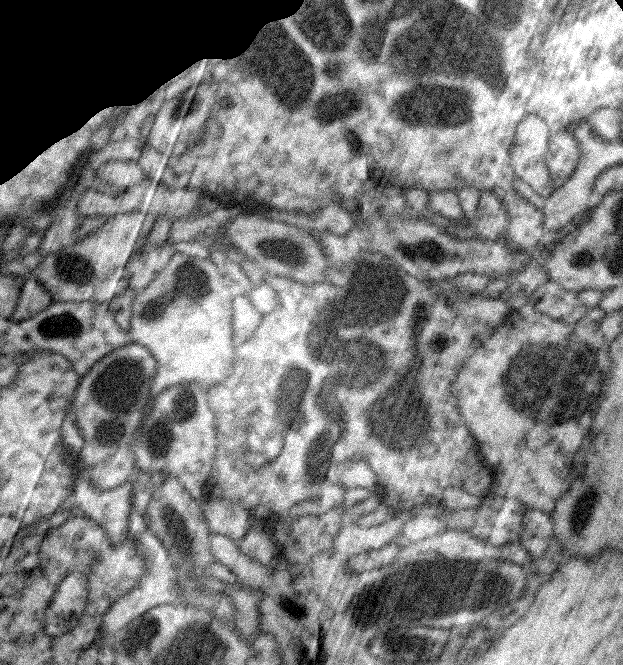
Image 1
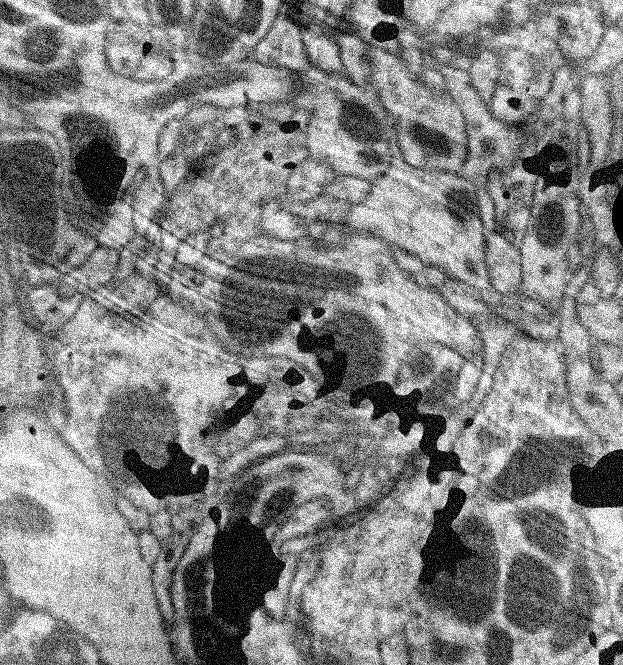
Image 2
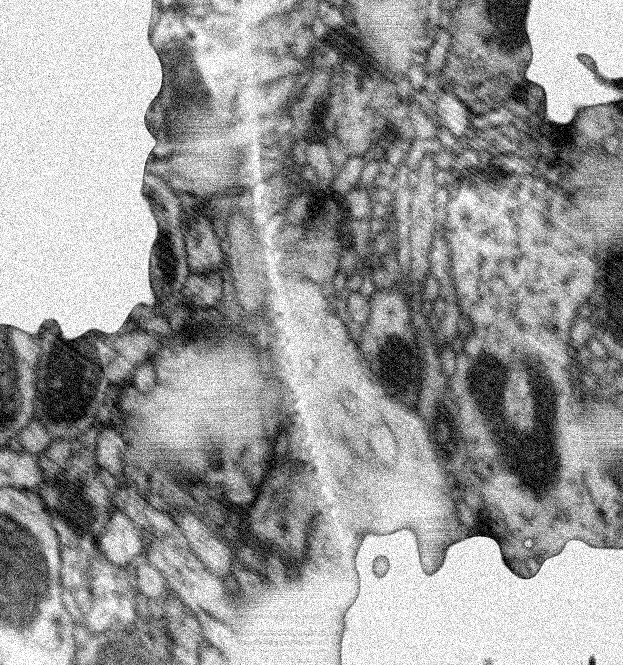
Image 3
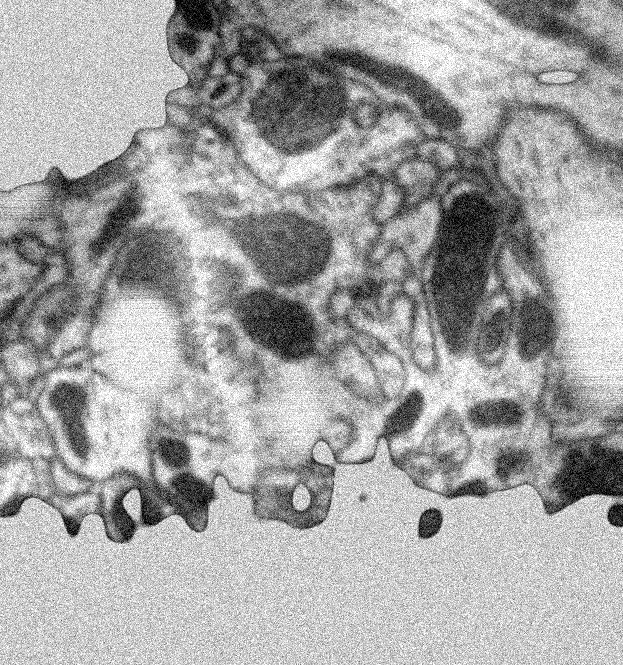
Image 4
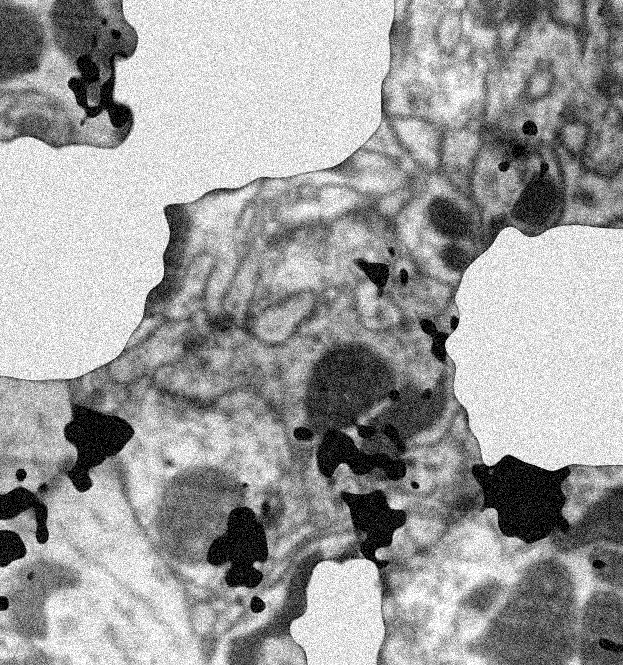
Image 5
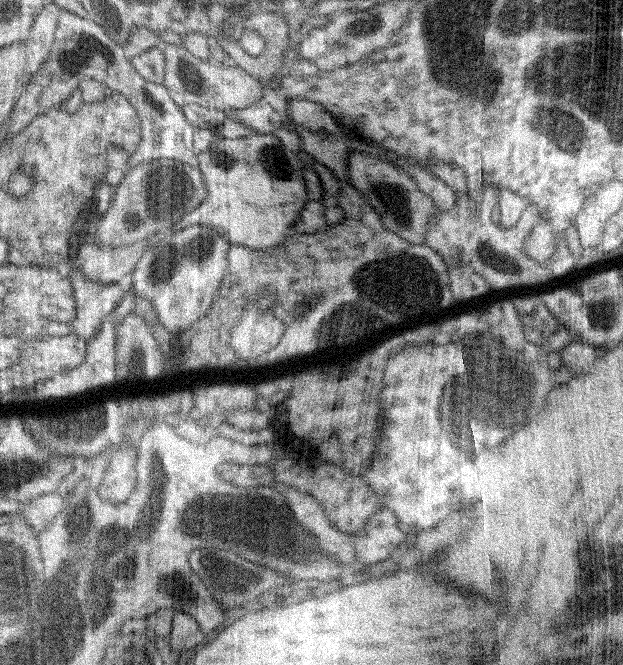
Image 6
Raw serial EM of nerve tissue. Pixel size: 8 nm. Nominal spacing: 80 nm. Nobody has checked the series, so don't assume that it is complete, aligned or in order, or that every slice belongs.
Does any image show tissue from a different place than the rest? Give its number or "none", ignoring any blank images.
3

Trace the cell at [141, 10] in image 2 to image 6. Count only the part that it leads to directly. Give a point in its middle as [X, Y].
[39, 512]

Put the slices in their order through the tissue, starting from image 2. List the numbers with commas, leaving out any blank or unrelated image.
2, 5, 6, 1, 4

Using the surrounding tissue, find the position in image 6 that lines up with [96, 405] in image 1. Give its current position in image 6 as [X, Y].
[139, 188]

